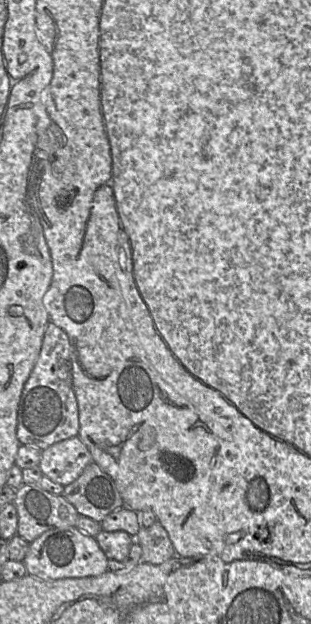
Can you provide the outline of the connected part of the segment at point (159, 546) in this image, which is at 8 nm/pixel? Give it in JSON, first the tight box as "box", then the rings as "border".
{"box":[135,522,176,565],"border":[[[160,522],[140,528],[135,541],[142,549],[142,562],[159,565],[176,556],[170,537]]]}

